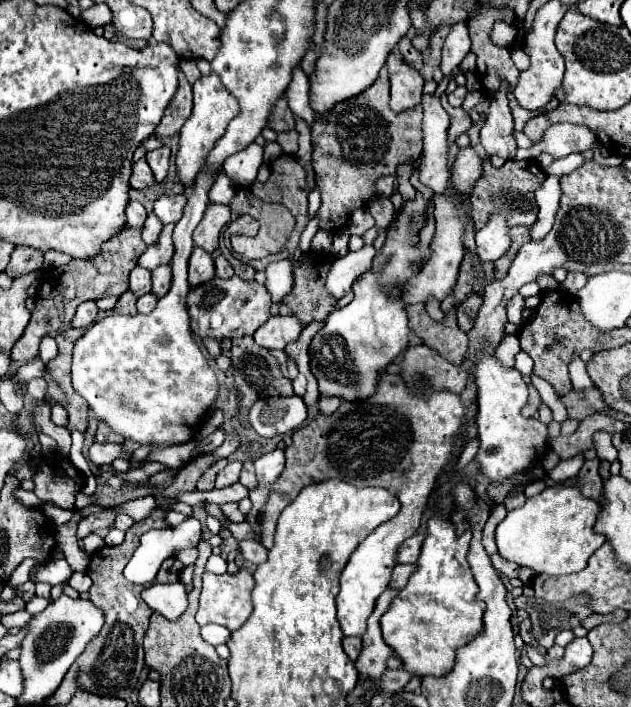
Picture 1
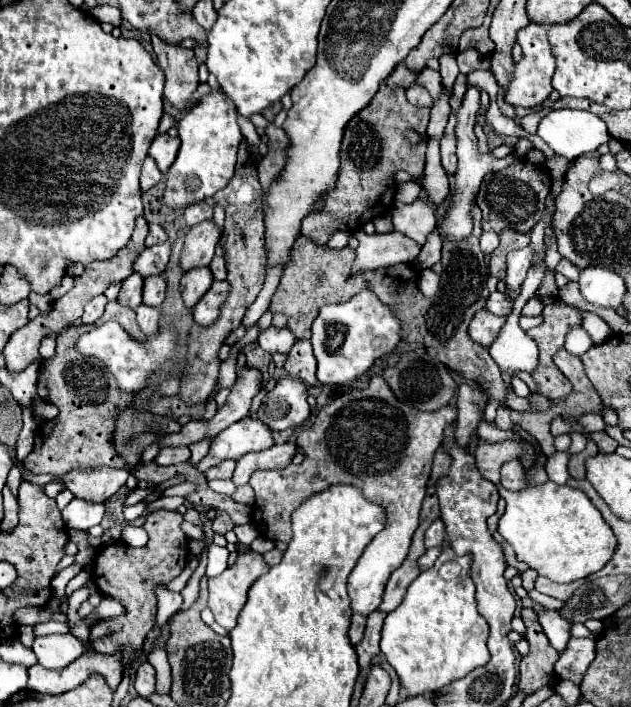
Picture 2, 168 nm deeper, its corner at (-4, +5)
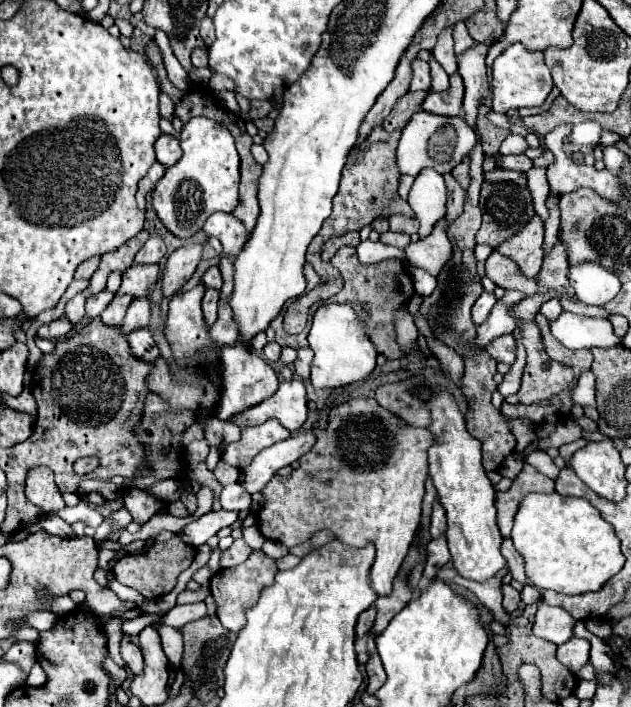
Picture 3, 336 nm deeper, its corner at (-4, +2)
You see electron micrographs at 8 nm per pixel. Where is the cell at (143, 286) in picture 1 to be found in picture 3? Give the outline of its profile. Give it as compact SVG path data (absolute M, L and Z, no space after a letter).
M114 296L114 300L108 304L108 308L100 314L100 320L108 326L120 326L130 302L132 302L130 296Z

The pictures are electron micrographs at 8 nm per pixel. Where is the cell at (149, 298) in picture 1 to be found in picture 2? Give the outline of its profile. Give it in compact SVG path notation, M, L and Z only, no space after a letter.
M144 303L136 309L138 315L138 325L142 329L144 335L150 335L156 331L158 327L158 319L160 319L160 309L158 307L146 307Z

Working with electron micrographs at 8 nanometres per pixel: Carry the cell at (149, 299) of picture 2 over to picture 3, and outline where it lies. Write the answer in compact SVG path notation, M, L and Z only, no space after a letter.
M136 298L136 300L132 300L132 304L128 308L120 330L122 330L122 334L128 336L132 330L146 328L148 320L150 320L150 302L148 302L148 298Z

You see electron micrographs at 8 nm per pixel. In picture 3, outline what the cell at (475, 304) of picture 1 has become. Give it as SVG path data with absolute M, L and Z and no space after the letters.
M504 334L496 340L492 340L486 346L486 352L496 360L496 362L506 362L506 364L514 364L516 360L516 340L512 334Z

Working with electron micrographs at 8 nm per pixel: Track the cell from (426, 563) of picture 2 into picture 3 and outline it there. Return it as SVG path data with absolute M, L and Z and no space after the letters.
M432 538L428 544L428 558L424 564L424 578L432 580L436 576L436 572L450 560L450 552L448 552L448 542L446 538Z

